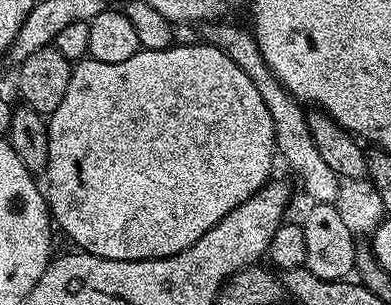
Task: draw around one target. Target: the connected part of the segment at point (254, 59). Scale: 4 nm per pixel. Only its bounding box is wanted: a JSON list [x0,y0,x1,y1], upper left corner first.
[196,24,340,204]

